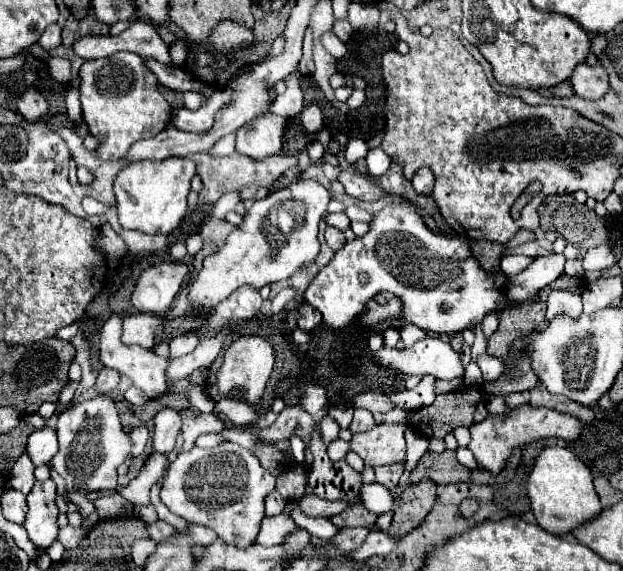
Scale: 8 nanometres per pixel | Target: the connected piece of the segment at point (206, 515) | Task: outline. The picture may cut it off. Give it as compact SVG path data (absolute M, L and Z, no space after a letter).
M224 442L216 448L192 448L176 456L168 468L160 498L166 508L192 524L212 528L224 542L248 548L256 542L264 518L264 498L274 490L274 476L246 448Z

